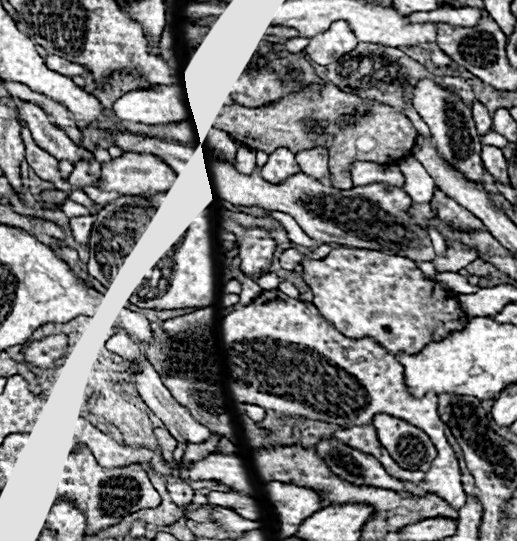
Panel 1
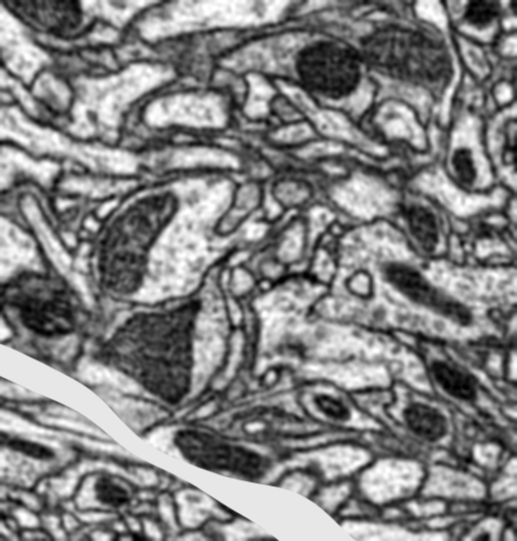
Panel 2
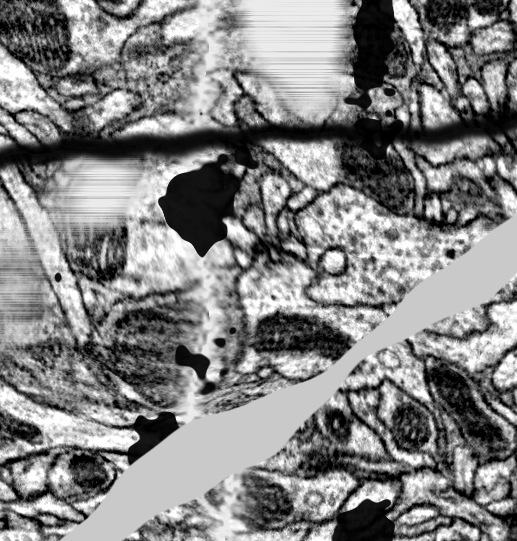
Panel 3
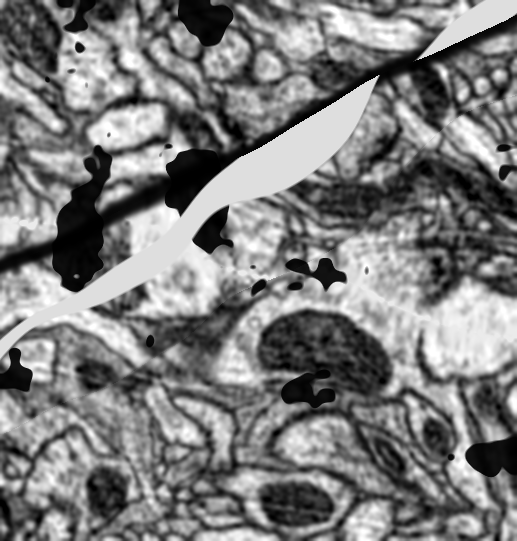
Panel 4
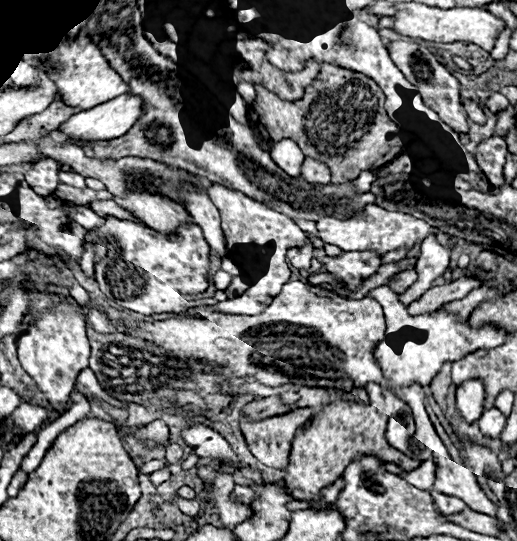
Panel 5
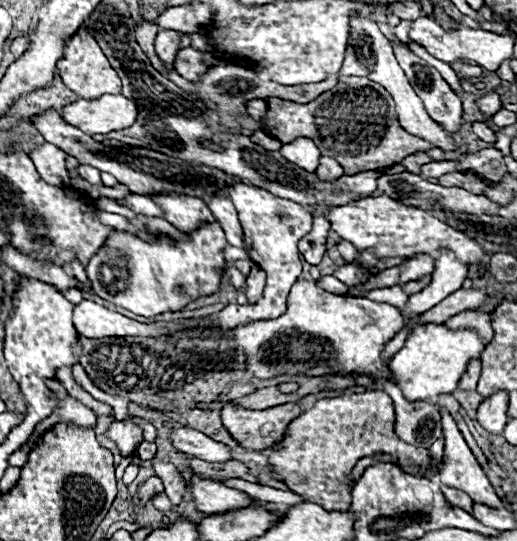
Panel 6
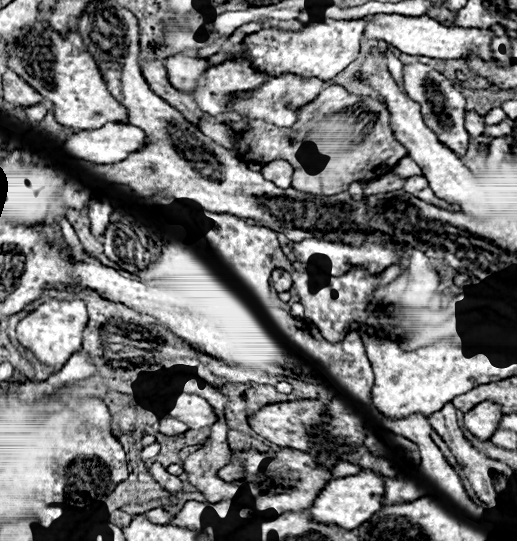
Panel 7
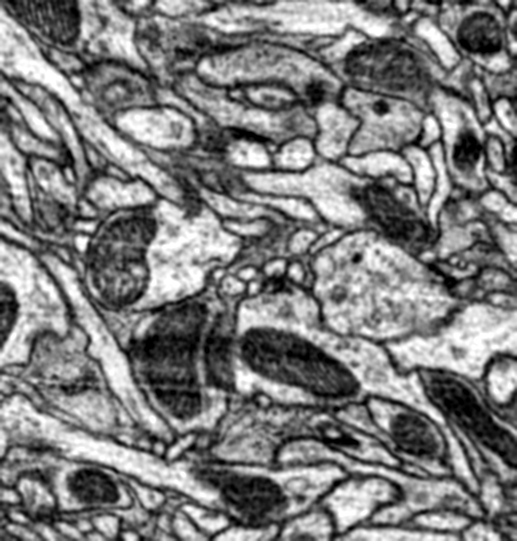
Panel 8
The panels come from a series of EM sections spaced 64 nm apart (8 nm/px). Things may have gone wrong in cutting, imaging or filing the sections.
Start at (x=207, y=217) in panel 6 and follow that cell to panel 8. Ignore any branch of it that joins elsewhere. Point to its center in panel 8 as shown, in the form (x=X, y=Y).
(x=106, y=193)

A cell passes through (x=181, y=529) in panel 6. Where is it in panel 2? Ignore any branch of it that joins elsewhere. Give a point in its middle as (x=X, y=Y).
(x=234, y=536)

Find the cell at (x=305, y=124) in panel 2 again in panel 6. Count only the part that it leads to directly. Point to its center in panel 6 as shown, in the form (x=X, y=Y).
(x=302, y=154)

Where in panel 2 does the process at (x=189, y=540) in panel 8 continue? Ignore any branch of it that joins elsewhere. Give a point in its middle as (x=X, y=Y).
(x=167, y=510)

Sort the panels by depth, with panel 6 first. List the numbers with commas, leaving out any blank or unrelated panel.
6, 5, 7, 4, 1, 8, 3, 2

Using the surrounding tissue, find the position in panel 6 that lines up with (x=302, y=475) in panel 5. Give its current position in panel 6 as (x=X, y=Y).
(x=308, y=468)

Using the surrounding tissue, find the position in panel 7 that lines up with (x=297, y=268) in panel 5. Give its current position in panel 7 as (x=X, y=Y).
(x=281, y=294)

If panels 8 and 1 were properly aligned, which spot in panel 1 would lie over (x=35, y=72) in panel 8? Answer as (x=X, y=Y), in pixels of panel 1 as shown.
(x=40, y=83)

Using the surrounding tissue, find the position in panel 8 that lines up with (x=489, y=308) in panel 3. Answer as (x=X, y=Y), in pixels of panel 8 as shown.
(x=469, y=311)

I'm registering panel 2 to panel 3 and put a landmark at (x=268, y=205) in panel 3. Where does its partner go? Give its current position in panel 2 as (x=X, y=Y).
(x=310, y=236)

